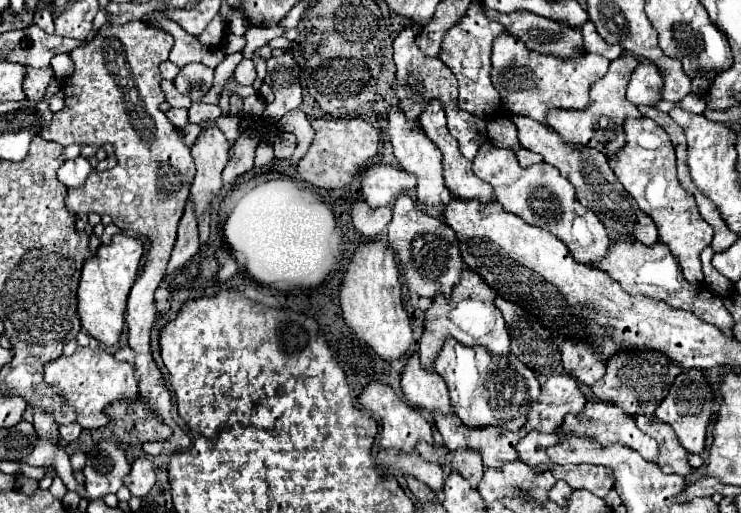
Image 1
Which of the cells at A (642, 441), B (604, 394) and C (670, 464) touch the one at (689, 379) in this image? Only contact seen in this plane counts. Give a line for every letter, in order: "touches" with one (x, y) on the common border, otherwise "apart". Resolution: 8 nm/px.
A: apart
B: touches (668, 391)
C: touches (673, 431)

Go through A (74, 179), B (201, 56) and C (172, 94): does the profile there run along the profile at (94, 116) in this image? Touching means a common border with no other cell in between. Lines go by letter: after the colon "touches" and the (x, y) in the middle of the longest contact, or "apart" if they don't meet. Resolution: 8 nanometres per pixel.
A: touches (84, 181)
B: touches (173, 42)
C: touches (162, 90)

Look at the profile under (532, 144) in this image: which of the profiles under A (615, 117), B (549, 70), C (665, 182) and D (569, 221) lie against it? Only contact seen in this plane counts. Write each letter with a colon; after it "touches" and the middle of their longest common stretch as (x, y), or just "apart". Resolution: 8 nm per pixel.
A: touches (575, 142)
B: touches (529, 117)
C: touches (633, 198)
D: touches (576, 195)

